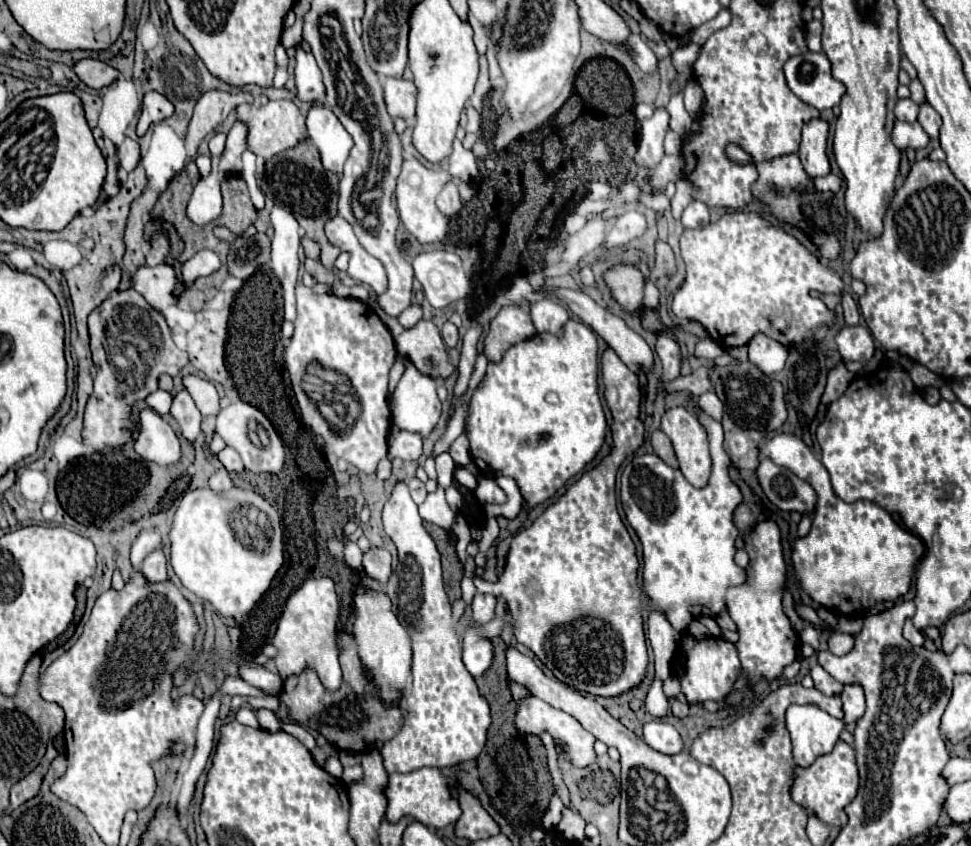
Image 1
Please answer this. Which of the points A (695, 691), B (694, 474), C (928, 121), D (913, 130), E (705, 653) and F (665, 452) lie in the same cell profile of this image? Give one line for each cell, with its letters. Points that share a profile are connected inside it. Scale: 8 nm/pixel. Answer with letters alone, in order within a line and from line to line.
A E
B
C
D
F

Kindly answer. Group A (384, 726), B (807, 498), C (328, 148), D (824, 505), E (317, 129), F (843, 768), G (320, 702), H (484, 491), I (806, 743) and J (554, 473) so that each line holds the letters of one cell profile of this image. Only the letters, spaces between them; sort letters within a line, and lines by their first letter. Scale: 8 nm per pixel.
A G
B
C E
D
F
H
I
J

